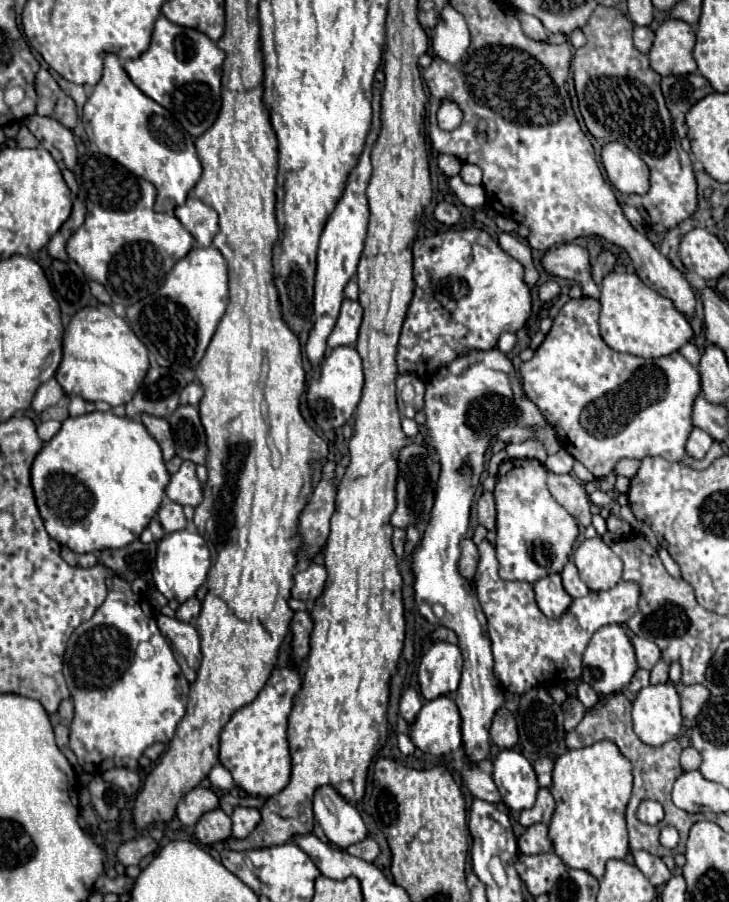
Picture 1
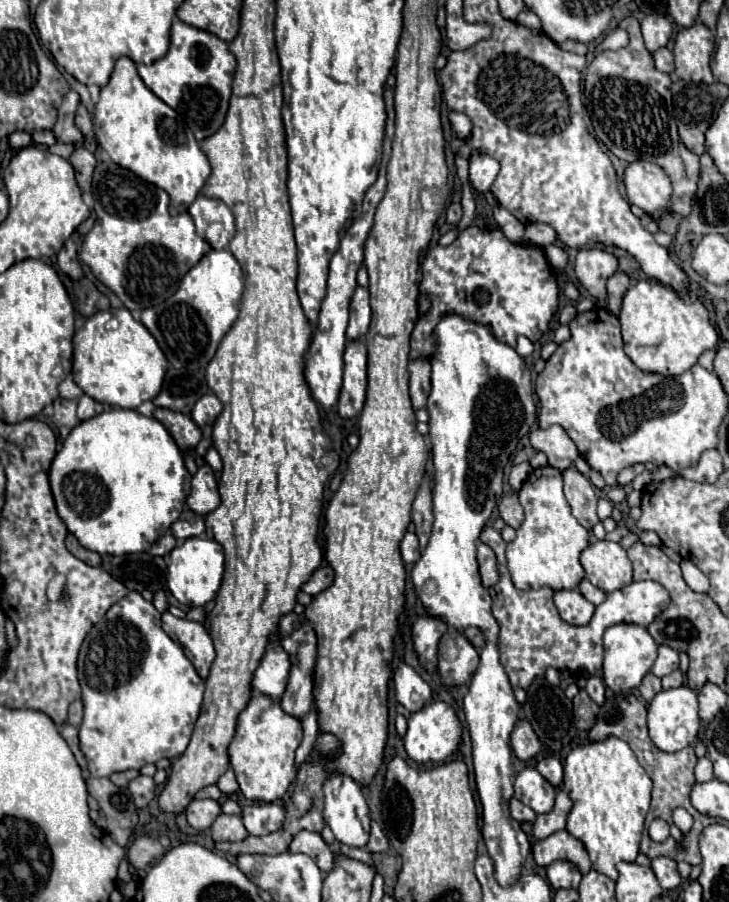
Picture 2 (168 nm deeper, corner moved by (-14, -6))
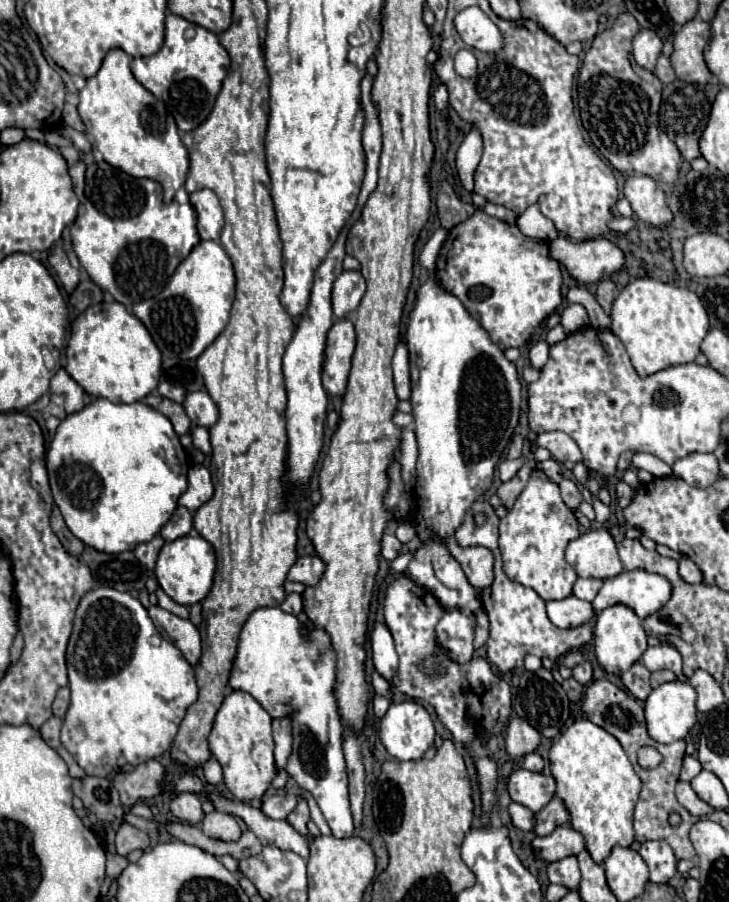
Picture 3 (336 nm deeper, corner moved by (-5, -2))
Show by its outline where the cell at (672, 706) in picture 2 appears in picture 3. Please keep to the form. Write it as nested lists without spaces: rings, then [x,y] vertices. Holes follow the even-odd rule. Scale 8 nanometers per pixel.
[[[671,681],[651,691],[645,701],[647,733],[657,743],[683,739],[695,725],[695,697],[689,683]]]

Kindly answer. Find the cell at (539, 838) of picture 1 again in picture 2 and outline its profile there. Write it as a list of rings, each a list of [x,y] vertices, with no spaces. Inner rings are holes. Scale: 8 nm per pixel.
[[[556,831],[554,835],[550,835],[542,841],[536,841],[532,845],[532,853],[534,853],[534,861],[542,867],[548,867],[554,861],[566,859],[566,861],[578,865],[578,869],[584,875],[586,875],[586,871],[592,869],[584,843],[578,841],[576,837],[572,837],[568,831]]]

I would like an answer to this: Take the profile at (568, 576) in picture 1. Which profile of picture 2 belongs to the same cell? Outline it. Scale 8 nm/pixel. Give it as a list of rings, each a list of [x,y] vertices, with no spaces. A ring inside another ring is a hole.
[[[582,579],[582,583],[578,585],[578,589],[580,589],[580,593],[582,593],[590,603],[594,603],[594,605],[600,605],[600,603],[606,599],[606,593],[604,593],[602,589],[594,587],[588,579]]]

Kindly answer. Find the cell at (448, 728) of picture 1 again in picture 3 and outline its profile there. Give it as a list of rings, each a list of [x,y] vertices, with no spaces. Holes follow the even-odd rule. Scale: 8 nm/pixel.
[[[405,699],[401,703],[393,703],[385,717],[379,723],[379,737],[389,755],[393,755],[399,761],[415,761],[425,755],[425,751],[433,745],[435,741],[435,723],[431,713],[415,703],[413,699]]]

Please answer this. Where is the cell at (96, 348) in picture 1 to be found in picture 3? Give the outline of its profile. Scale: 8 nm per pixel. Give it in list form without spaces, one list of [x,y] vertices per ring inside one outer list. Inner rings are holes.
[[[117,301],[111,303],[99,303],[85,309],[71,325],[71,339],[65,349],[65,371],[93,397],[103,397],[113,403],[135,403],[147,397],[159,383],[161,373],[161,353],[157,351],[157,345],[153,343],[149,331],[145,331],[145,325],[131,313],[125,311],[125,307]]]

